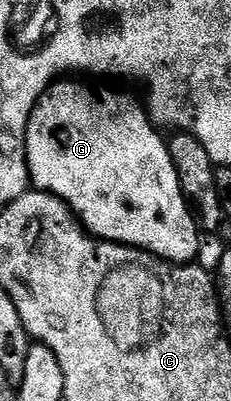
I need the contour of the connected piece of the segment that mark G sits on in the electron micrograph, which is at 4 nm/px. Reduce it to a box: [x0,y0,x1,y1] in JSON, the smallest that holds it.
[24,78,200,264]

